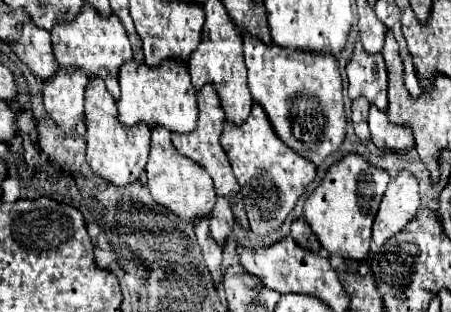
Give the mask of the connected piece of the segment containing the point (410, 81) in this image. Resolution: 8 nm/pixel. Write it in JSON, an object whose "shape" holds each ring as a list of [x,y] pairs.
{"shape":[[[405,55],[403,57],[403,65],[405,65],[405,87],[413,93],[413,95],[419,95],[419,79],[417,79],[417,75],[415,75],[415,67],[413,67],[413,63],[411,63],[411,59],[409,59],[411,55]]]}

